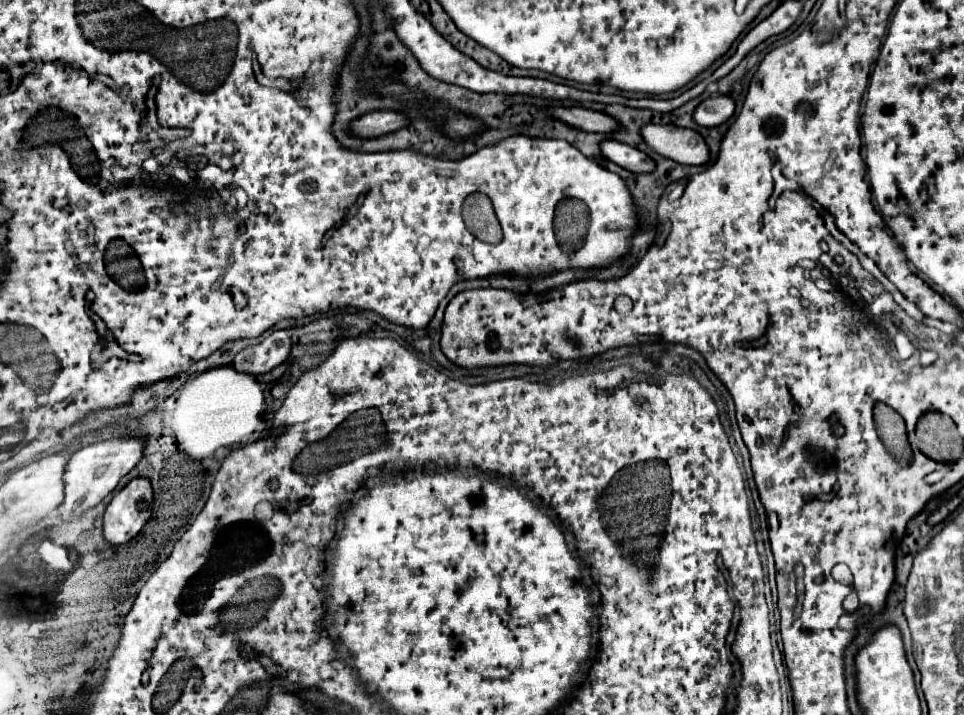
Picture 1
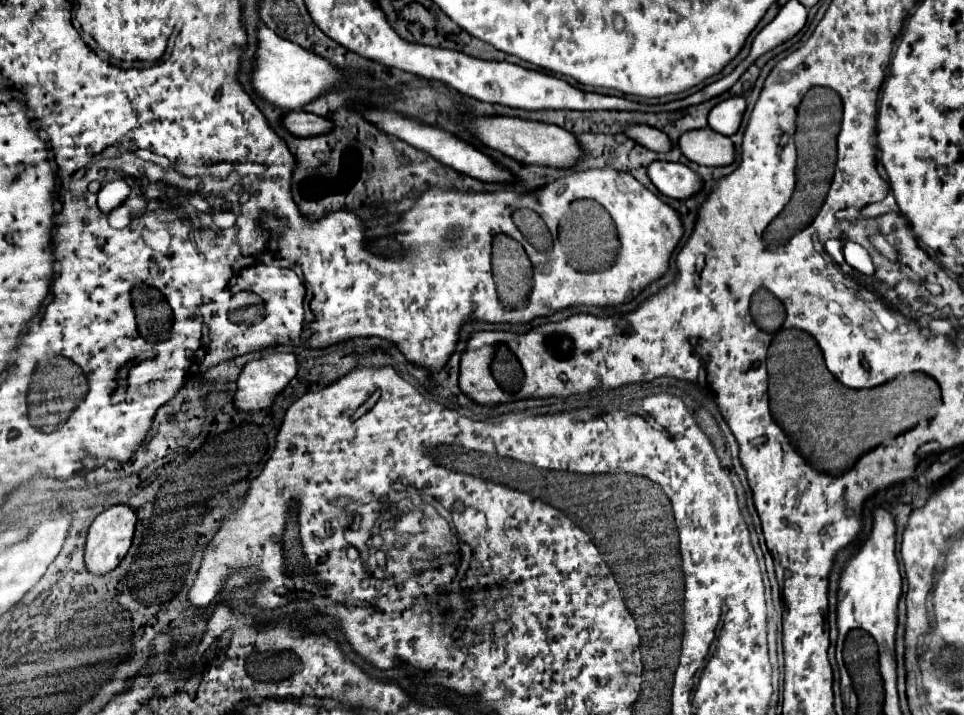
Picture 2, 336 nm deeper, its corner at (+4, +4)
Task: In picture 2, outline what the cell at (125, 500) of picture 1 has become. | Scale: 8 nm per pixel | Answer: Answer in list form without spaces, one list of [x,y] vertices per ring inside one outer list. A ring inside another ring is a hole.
[[[112,506],[102,512],[90,526],[86,538],[84,564],[88,572],[114,570],[126,556],[136,526],[136,514],[128,506]]]

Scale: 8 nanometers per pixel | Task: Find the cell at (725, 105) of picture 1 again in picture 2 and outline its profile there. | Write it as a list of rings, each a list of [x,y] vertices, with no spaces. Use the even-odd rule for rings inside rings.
[[[742,96],[728,98],[716,104],[708,114],[708,126],[724,136],[732,136],[738,132],[742,116],[746,110],[746,100]]]

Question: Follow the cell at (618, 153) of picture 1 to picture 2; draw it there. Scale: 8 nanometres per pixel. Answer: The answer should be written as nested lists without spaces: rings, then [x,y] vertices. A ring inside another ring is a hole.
[[[652,162],[648,176],[654,186],[668,198],[686,200],[702,190],[702,178],[684,164],[674,162]]]

